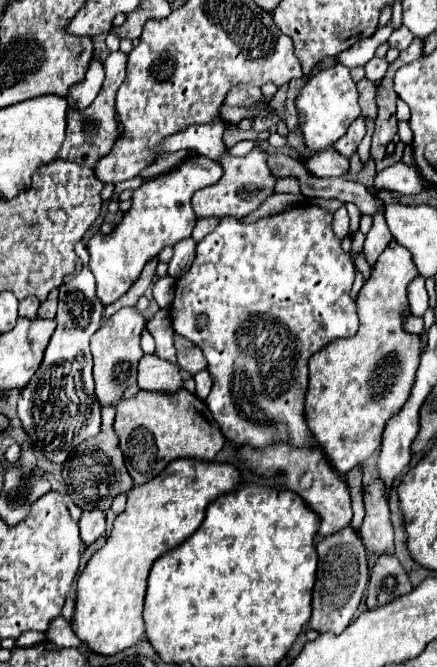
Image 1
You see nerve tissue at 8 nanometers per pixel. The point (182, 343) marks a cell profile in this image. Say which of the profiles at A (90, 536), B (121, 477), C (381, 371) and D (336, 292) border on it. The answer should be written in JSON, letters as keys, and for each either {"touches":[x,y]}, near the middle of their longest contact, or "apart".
{"A":"apart","B":"apart","C":"apart","D":{"touches":[196,345]}}

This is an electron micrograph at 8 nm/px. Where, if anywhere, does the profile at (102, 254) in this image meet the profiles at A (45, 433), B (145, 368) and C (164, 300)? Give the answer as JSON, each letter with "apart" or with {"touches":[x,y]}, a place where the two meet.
{"A":{"touches":[95,287]},"B":"apart","C":"apart"}

